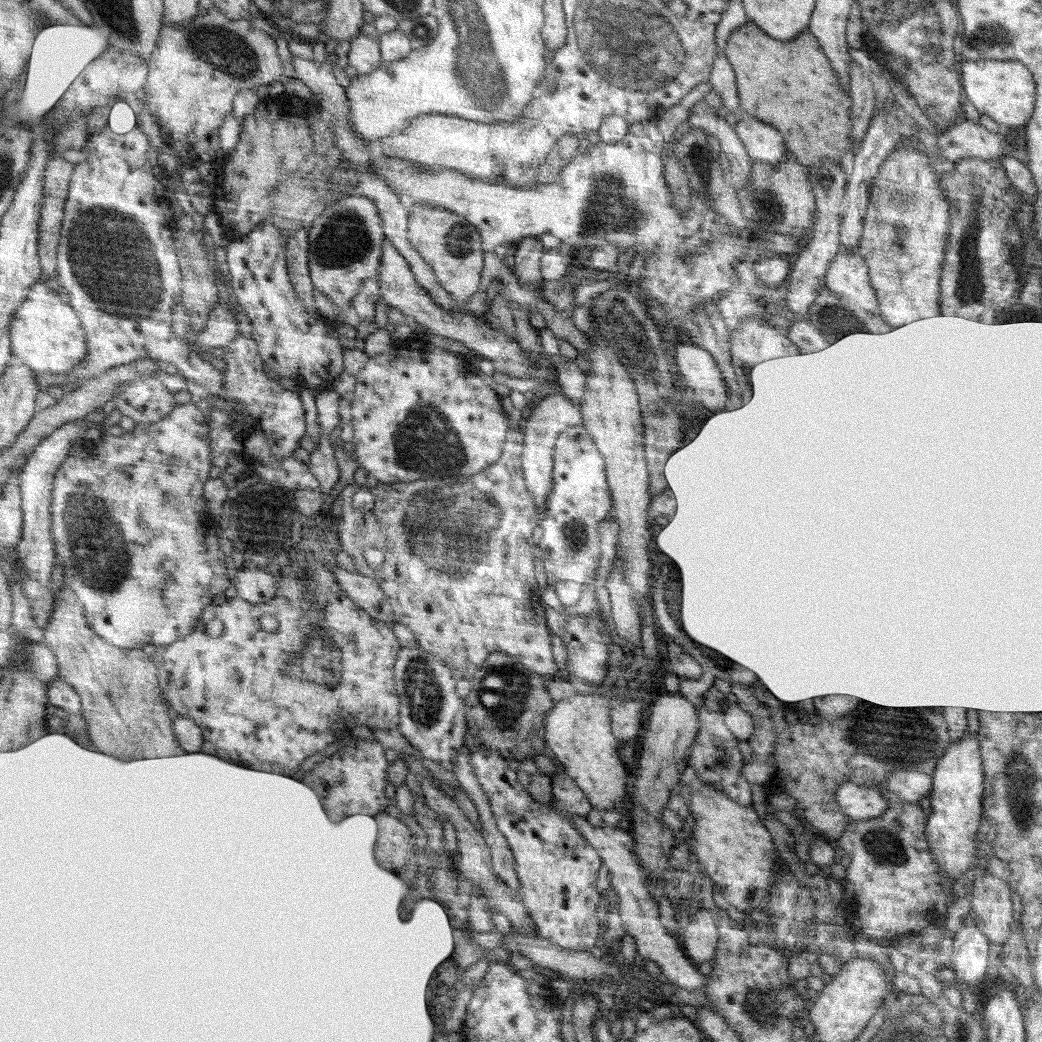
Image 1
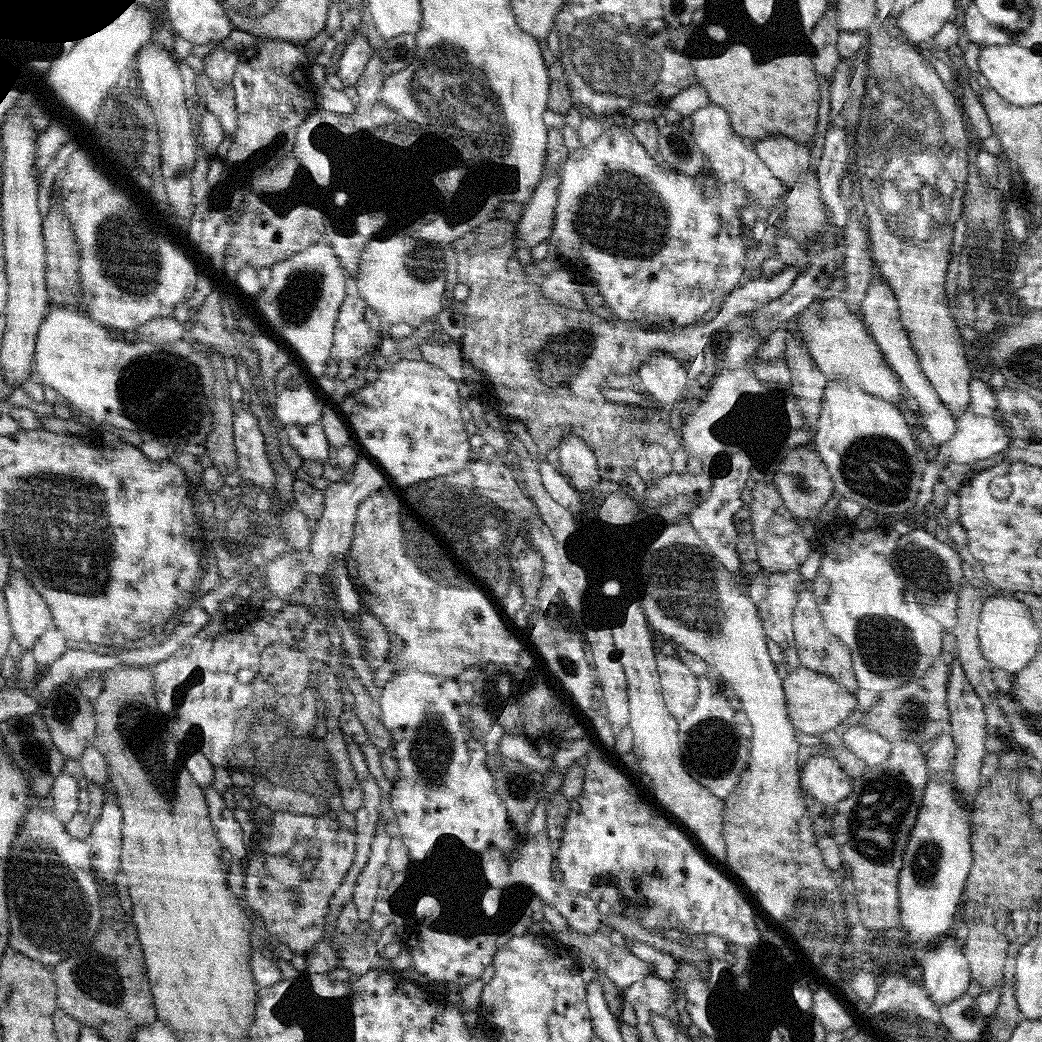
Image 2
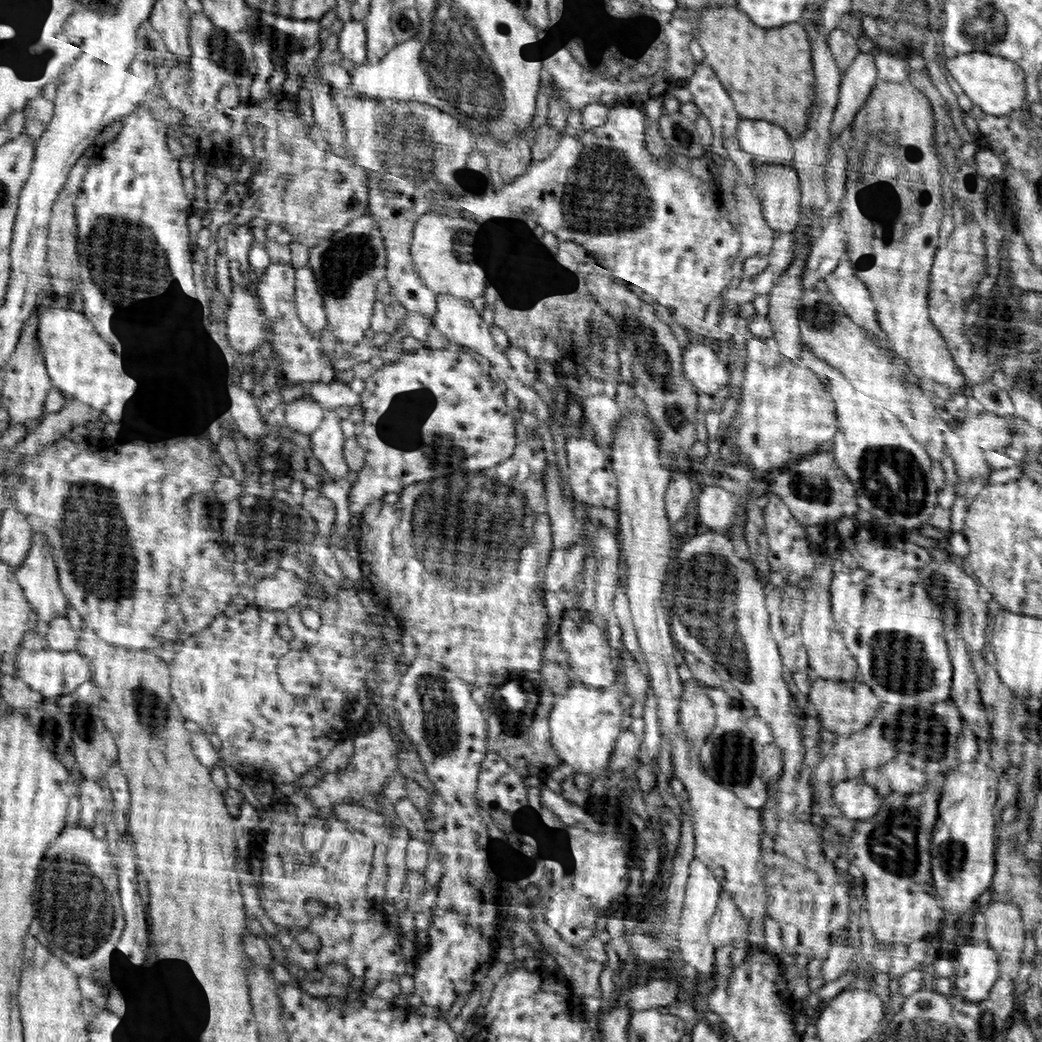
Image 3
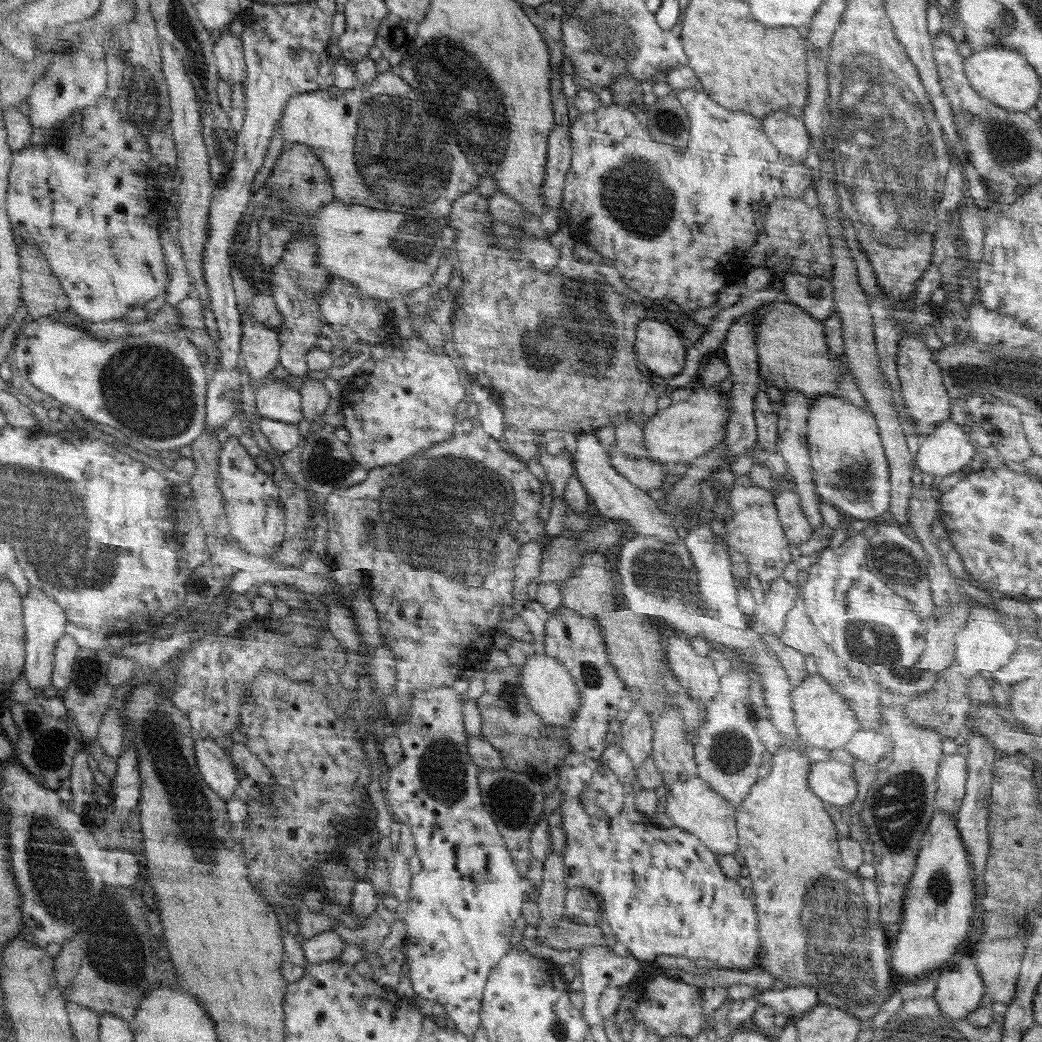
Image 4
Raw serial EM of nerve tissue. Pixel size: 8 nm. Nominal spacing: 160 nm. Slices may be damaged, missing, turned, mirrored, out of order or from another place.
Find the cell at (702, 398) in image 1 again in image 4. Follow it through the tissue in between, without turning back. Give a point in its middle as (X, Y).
(659, 347)

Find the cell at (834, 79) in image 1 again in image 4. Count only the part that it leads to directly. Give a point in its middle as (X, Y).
(722, 40)

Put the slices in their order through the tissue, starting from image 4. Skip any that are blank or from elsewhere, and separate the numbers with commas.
4, 2, 3, 1

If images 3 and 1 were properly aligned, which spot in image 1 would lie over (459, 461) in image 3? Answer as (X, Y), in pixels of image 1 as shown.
(444, 455)

